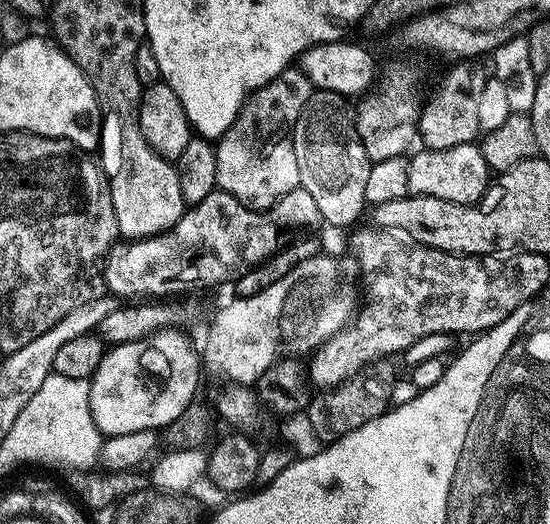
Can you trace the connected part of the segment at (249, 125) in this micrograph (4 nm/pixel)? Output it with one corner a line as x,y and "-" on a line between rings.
290,68
282,72
278,78
272,78
263,88
253,91
252,94
246,98
241,106
239,116
235,116
235,120
231,124
231,128
227,128
227,132
222,134
219,141
216,143
217,147
217,189
227,192
231,196
235,196
235,200
239,200
245,206
250,206
253,210
270,210
280,198
287,196
287,192
291,192
296,186
301,185
299,180
299,164
295,164
295,148
293,147
293,129
299,120
299,116
303,112
303,108
307,104
307,100
313,95
315,87
310,82
309,77
302,72
300,68

